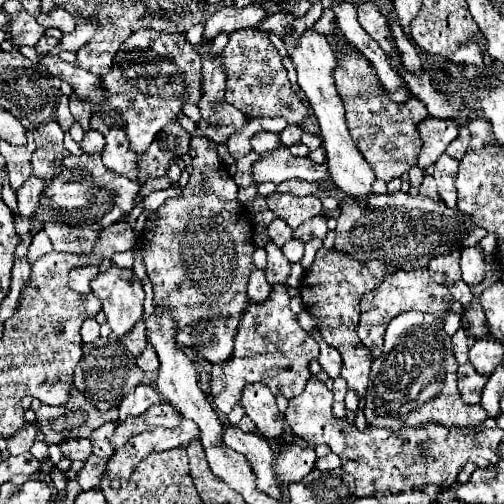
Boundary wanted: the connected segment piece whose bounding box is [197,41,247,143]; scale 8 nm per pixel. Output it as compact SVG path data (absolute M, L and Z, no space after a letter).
M211 41L199 47L203 59L203 73L201 73L201 91L203 99L197 103L201 111L201 121L197 121L199 131L213 139L215 143L227 143L233 131L239 131L247 125L247 117L233 105L225 103L225 71L221 67L221 57L211 59L207 55Z

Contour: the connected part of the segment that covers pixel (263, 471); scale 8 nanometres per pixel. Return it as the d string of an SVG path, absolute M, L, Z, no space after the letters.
M229 425L225 429L225 443L247 457L253 467L259 491L271 495L273 499L283 499L279 481L275 479L273 471L273 449L267 439L257 433L243 433L239 427Z

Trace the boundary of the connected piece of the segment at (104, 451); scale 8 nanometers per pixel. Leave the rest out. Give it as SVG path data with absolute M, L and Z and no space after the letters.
M113 421L113 423L103 423L99 429L93 431L91 435L91 443L93 443L93 453L99 455L99 457L111 457L115 447L111 443L111 437L113 437L113 431L119 423Z

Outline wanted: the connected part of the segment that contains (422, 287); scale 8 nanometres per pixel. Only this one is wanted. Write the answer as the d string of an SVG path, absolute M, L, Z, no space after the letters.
M427 267L411 269L411 271L399 269L395 273L389 273L385 277L385 281L381 283L381 287L377 287L375 291L371 291L369 295L363 297L357 335L359 335L361 343L371 351L373 359L377 359L377 355L383 353L383 335L385 335L387 323L395 315L405 313L405 311L421 311L421 313L431 313L443 321L445 313L449 309L451 309L451 293L447 291L447 287L443 287L431 279Z

